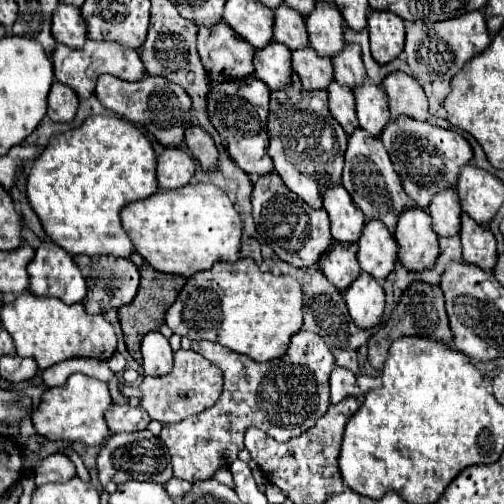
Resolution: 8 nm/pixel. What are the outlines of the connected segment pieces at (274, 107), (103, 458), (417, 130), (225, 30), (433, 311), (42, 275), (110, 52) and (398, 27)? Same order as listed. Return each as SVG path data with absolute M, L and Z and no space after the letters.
M293 74L293 82L287 88L271 92L267 132L271 140L269 156L275 164L275 172L283 178L285 186L301 200L305 200L311 208L323 208L325 190L329 186L341 184L343 154L349 140L339 122L329 114L327 92L305 92L297 74Z
M149 430L141 432L129 432L129 434L113 434L101 448L97 456L97 478L101 484L107 484L113 480L115 484L129 482L129 480L141 480L141 482L157 482L165 484L171 478L171 462L169 462L169 450L165 450L165 444L159 436L151 434Z
M409 118L391 120L391 124L381 134L381 142L385 144L385 150L395 166L395 172L403 182L405 192L421 208L427 208L437 192L455 188L461 168L469 164L473 158L473 150L461 134L457 134L455 130L439 128L429 120L427 122Z
M225 22L221 26L199 28L197 52L211 82L241 80L255 72L253 46L237 38L237 34L233 34Z
M415 282L403 292L401 302L393 310L391 318L381 326L379 332L375 332L369 338L369 354L367 354L369 364L381 372L391 344L401 336L423 336L423 338L437 340L437 342L443 342L445 346L453 348L453 334L451 334L451 328L449 328L445 302L443 302L443 292L441 292L439 286L431 286L431 284L425 284L425 282Z
M45 240L35 250L35 258L27 266L27 272L31 278L29 292L35 296L53 296L65 304L75 304L85 298L85 278L81 278L73 256L51 240Z
M87 40L81 50L73 50L69 46L57 44L55 52L51 54L51 60L53 60L55 78L61 84L75 90L75 94L79 98L89 98L89 96L95 94L95 84L97 84L97 78L101 74L111 74L111 76L117 76L117 78L127 80L127 82L137 82L137 80L141 80L145 76L143 62L141 62L139 54L135 50L129 50L129 48L125 48L121 44L115 44L115 42Z
M373 12L367 20L371 38L371 56L379 64L397 58L405 44L405 20L393 12Z

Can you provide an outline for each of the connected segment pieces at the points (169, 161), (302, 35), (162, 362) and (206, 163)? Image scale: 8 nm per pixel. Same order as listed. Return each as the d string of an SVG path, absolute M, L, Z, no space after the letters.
M165 148L157 156L157 182L161 190L177 190L189 184L193 174L195 162L181 148Z
M285 4L277 6L273 38L275 38L275 42L285 44L289 50L299 50L299 48L309 46L305 18Z
M149 332L141 344L143 370L147 376L165 376L173 368L173 350L161 332Z
M199 126L189 128L185 132L185 142L187 142L187 148L193 152L195 160L199 160L199 164L201 164L203 170L217 168L219 150L217 150L213 138L203 128L199 128Z

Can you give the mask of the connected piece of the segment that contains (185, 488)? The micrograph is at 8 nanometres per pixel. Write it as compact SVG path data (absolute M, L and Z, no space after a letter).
M171 478L167 484L165 484L165 490L169 496L183 496L185 492L189 492L189 486L191 482L185 482L185 480L179 480L179 478Z

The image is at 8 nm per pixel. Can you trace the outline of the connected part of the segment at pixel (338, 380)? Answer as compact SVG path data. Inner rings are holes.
M335 366L331 372L331 404L337 404L347 396L361 396L355 374L347 368Z

